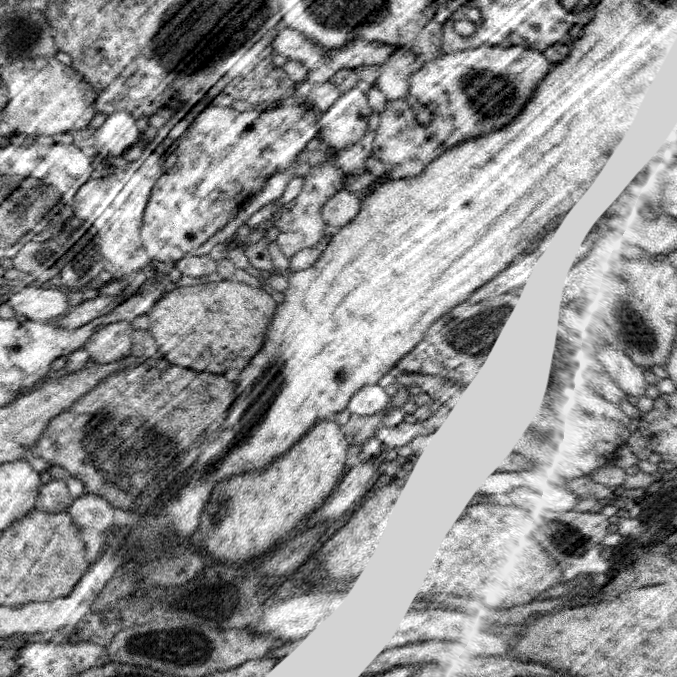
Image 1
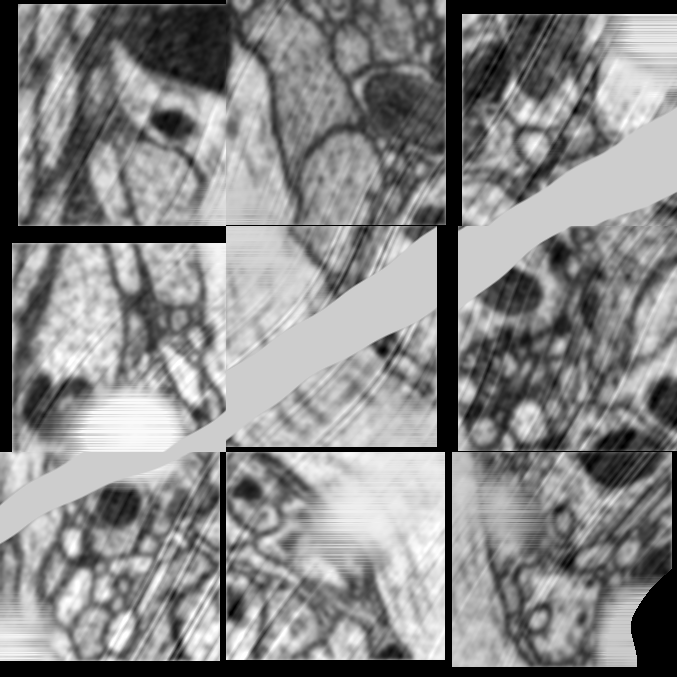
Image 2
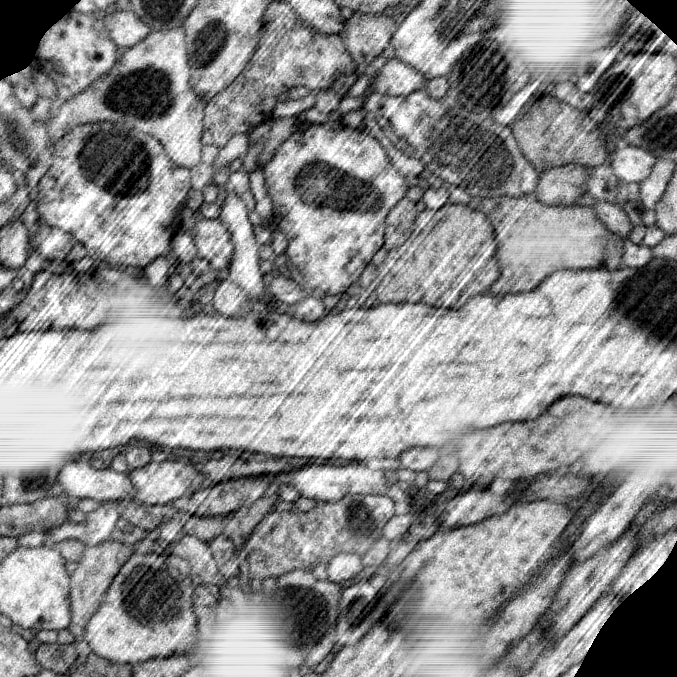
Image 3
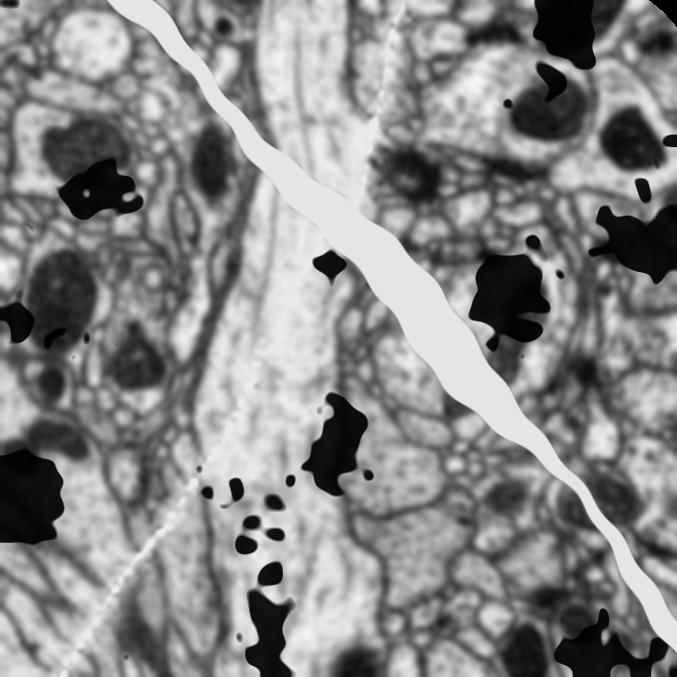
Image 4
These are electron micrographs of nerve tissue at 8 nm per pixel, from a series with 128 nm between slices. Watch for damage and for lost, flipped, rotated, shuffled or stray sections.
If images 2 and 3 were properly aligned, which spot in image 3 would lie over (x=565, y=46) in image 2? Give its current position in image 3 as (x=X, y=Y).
(x=447, y=0)

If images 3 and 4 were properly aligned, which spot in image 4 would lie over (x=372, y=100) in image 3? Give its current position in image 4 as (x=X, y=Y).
(x=589, y=388)

